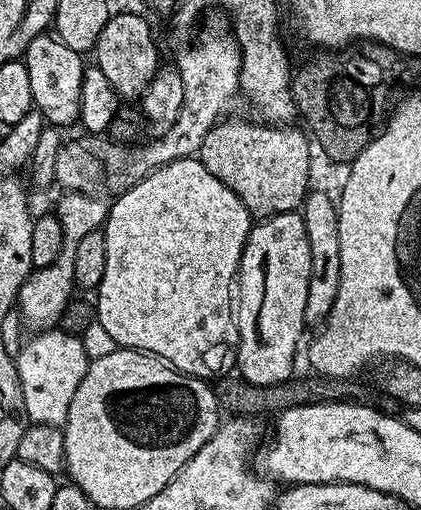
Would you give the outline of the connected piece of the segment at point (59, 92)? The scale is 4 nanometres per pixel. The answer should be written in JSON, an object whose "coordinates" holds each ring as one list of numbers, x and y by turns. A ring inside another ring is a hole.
{"coordinates":[[41,34,30,42,24,51,22,63,30,74,30,94,35,111,43,114,45,121,52,126,76,124,80,118,80,95,82,78,86,67,85,57,70,50,52,34]]}

